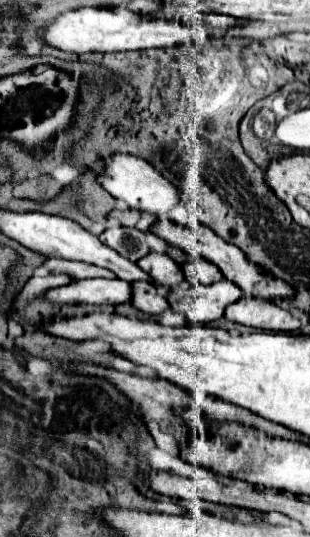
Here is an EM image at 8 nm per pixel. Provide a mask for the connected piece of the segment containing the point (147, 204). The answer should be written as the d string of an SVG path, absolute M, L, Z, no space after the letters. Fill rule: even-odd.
M116 154L108 160L106 170L102 172L100 184L118 200L126 202L132 208L138 208L142 212L150 212L154 216L166 216L168 212L172 212L176 206L182 206L184 200L180 196L180 190L166 180L152 164L148 164L142 158L130 156L130 154Z

